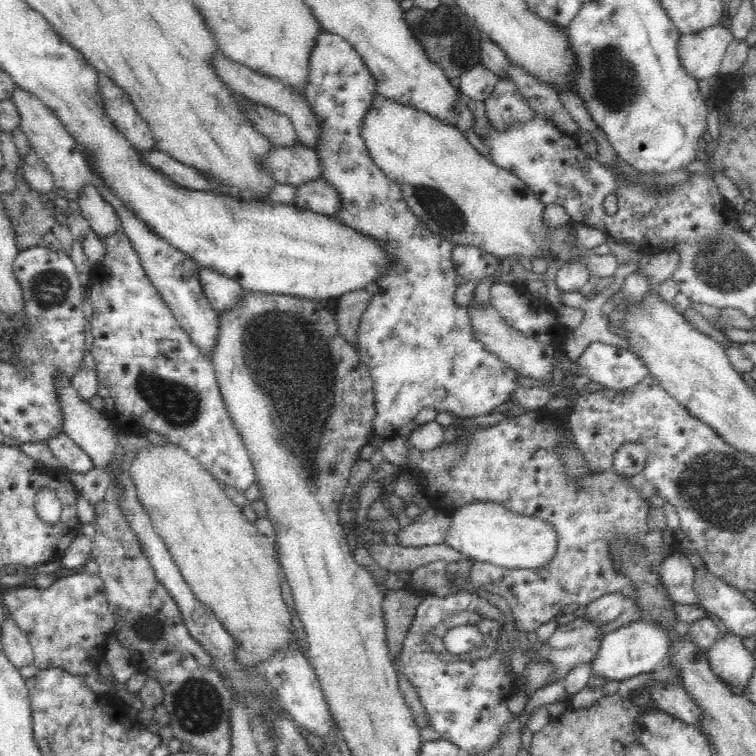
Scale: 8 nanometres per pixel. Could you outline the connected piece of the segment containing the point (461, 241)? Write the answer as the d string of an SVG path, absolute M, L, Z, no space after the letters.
M376 94L370 110L362 120L360 133L374 163L380 167L386 178L400 186L408 207L435 236L448 240L454 246L476 247L478 251L492 254L499 260L512 260L512 256L532 260L554 257L566 264L584 264L585 256L575 246L577 235L574 224L568 223L562 228L549 228L543 220L545 204L526 186L526 181L484 157L470 145L458 127L446 124L427 112Z

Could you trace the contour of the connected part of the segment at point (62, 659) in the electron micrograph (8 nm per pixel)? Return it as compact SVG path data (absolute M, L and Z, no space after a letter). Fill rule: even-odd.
M81 569L78 573L56 579L54 584L45 589L18 586L16 590L3 591L2 600L7 616L14 619L32 645L34 655L32 666L44 670L63 668L74 675L95 672L96 666L101 662L100 654L104 654L106 638L115 627L115 620L109 611L105 584L98 573L89 575Z

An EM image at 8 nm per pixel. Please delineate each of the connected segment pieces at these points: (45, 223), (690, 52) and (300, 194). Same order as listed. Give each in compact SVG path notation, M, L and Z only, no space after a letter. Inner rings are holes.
M21 156L15 179L16 188L2 194L1 199L14 225L16 245L22 251L35 245L43 245L43 236L52 230L57 221L51 212L51 206L40 201L41 193L26 182Z
M725 22L681 35L677 48L680 64L695 79L712 81L719 76L722 59L734 39Z
M318 177L296 187L292 204L301 210L334 216L340 210L340 199L331 183L324 177Z

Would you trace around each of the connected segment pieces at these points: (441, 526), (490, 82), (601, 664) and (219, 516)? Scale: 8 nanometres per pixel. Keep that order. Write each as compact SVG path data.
M428 506L425 512L420 512L414 522L405 527L401 527L394 533L400 546L423 547L428 545L439 545L443 543L450 523L451 515L445 515L434 507Z
M477 64L459 76L459 90L465 99L485 101L498 82L498 75L484 65Z
M639 619L625 626L619 627L611 632L608 632L601 638L597 655L591 660L591 667L594 676L603 676L606 680L624 680L632 676L638 676L654 670L660 661L669 656L669 630L656 624L655 622L645 622Z
M151 443L135 454L127 471L136 487L138 502L150 517L153 530L162 537L196 599L210 606L210 611L214 612L230 636L238 639L242 647L254 651L263 664L274 651L285 647L293 637L291 616L280 592L278 560L272 540L246 519L241 508L225 494L213 474L186 449L172 443L164 446Z

